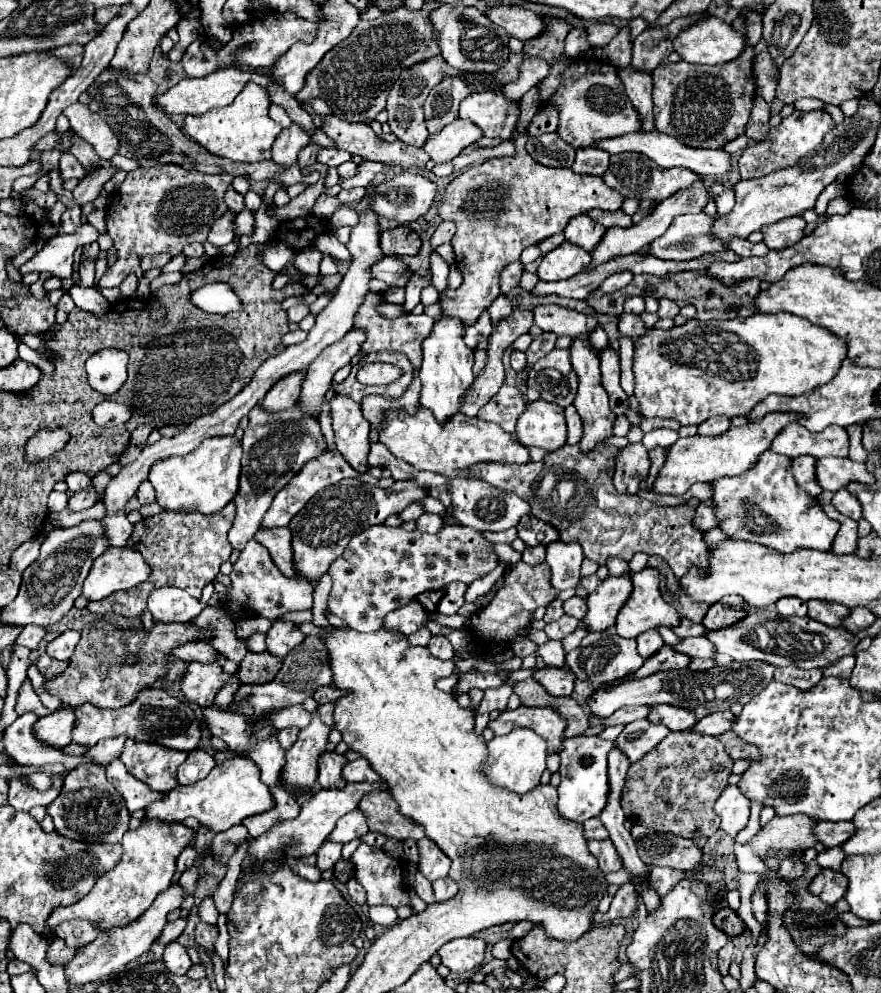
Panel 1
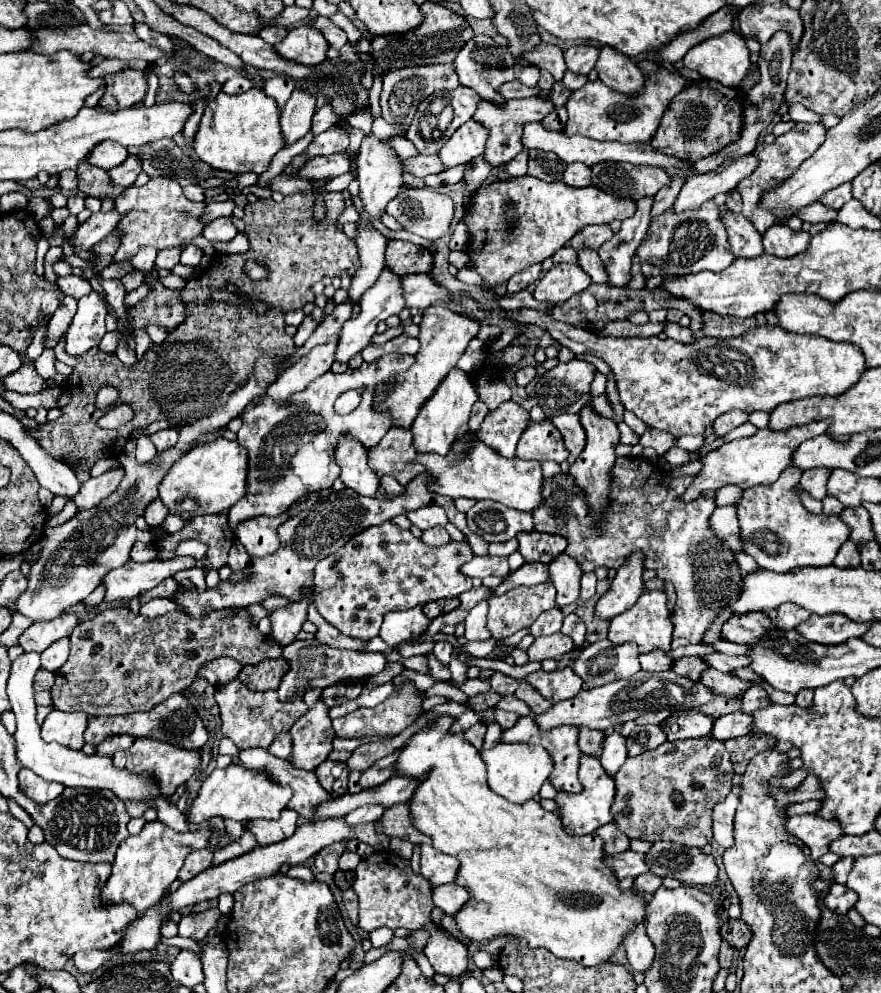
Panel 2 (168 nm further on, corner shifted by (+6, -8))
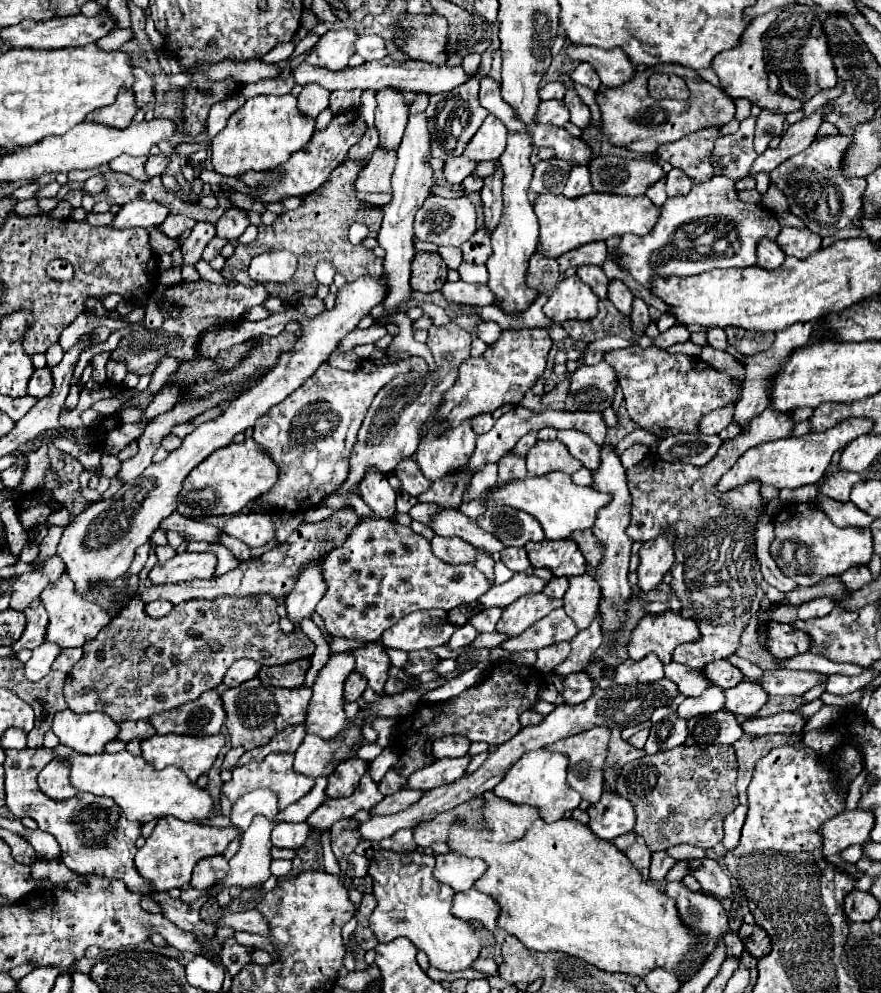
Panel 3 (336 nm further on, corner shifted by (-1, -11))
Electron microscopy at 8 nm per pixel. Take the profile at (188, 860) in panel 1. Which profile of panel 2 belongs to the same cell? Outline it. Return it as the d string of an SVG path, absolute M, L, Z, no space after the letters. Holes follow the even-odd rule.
M204 848L204 850L198 850L198 852L192 852L188 854L182 870L180 870L180 880L186 882L190 878L194 878L196 874L208 870L212 866L212 860L214 860L214 852L210 848Z

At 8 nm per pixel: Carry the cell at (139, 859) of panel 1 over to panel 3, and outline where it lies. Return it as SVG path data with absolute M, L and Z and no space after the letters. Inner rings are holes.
M163 817L157 821L153 833L147 837L145 845L135 855L135 867L145 881L151 881L151 893L163 893L173 887L183 887L191 879L191 871L195 863L203 857L221 855L229 841L237 835L231 827L211 827L197 825L189 821L177 821L177 817Z

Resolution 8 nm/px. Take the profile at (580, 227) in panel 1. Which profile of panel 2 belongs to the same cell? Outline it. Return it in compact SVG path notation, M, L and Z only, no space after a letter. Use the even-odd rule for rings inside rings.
M580 250L578 252L578 264L580 264L580 268L586 274L590 274L592 282L602 282L602 284L608 282L608 274L606 274L606 270L602 266L602 260L600 260L598 252L594 252L594 250Z

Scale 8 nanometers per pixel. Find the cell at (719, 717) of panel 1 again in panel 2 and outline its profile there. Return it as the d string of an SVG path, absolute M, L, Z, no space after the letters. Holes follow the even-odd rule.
M734 712L728 716L722 716L714 722L712 738L716 740L730 740L730 738L740 738L752 732L752 716L744 712Z

